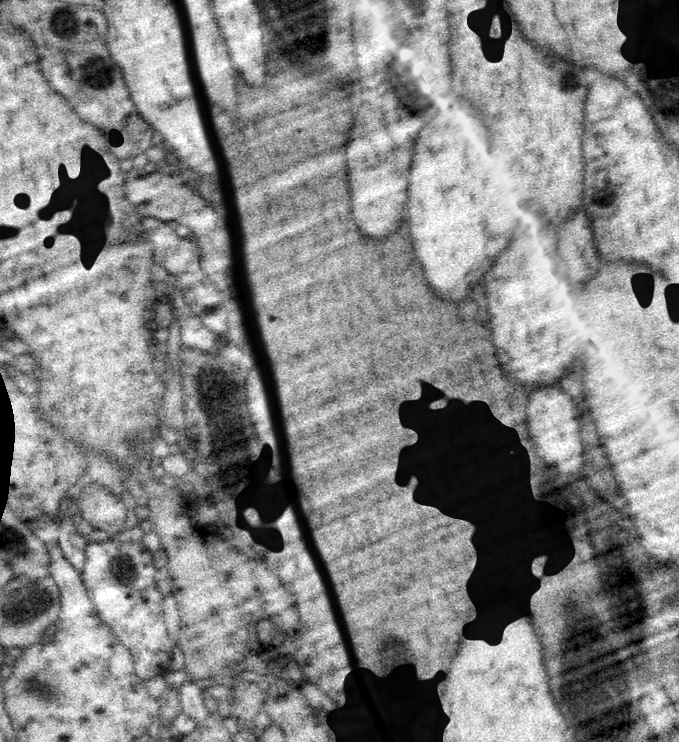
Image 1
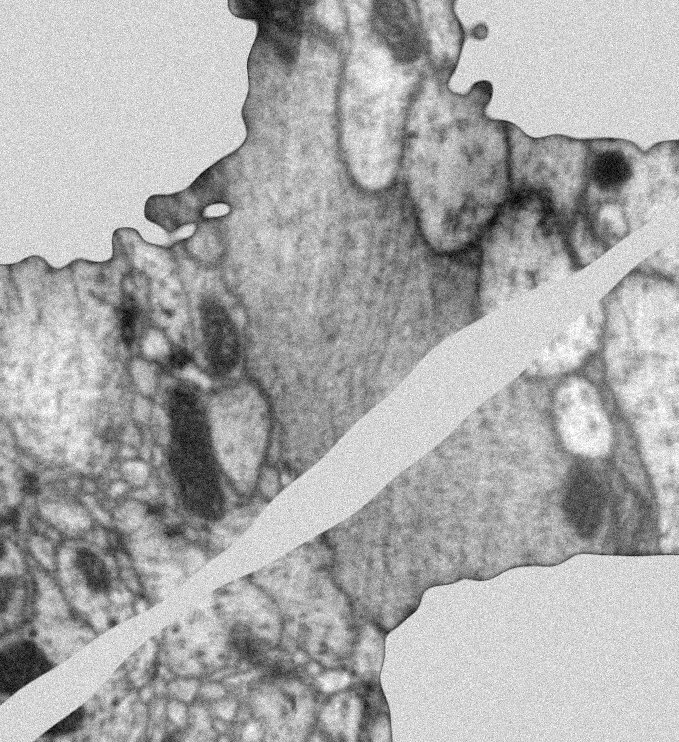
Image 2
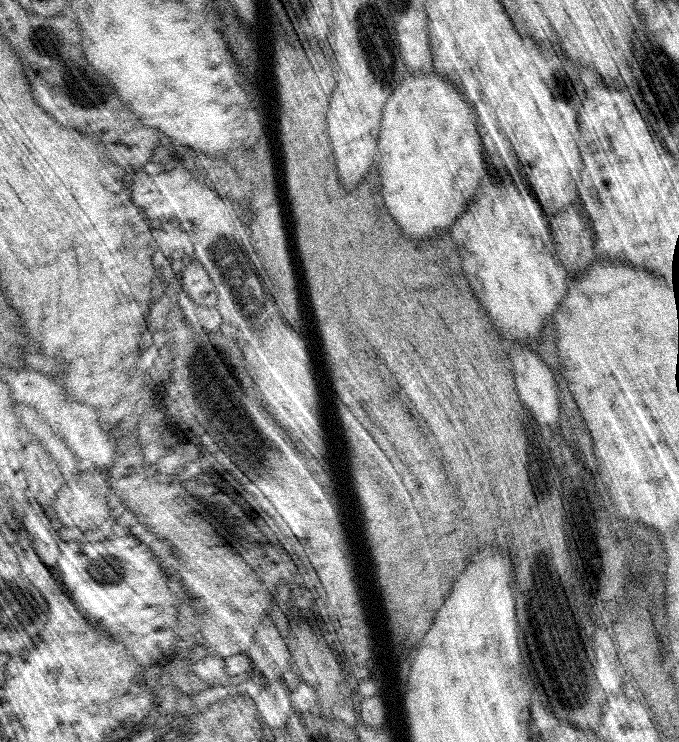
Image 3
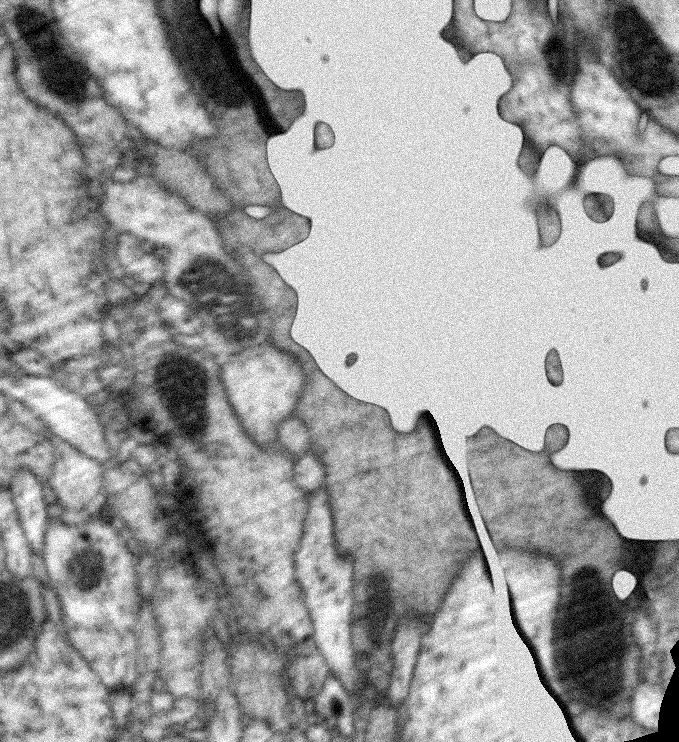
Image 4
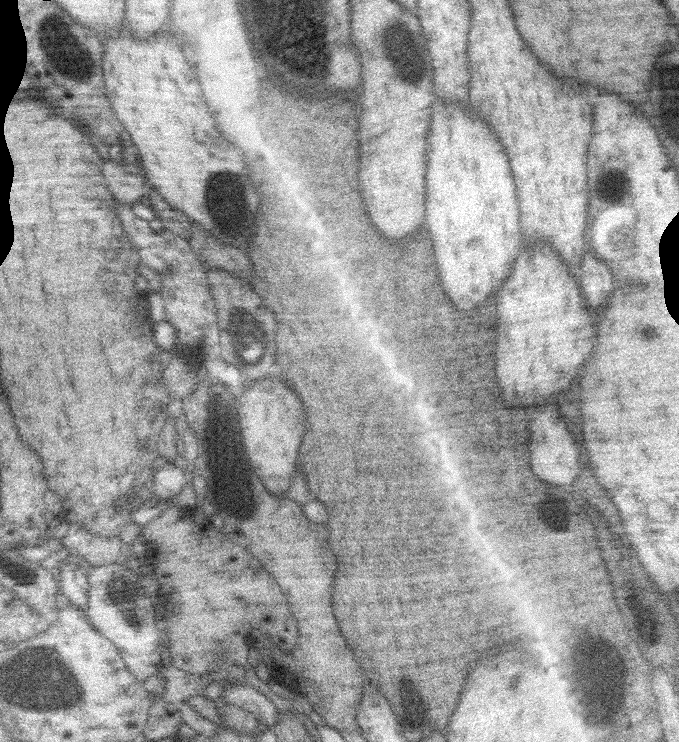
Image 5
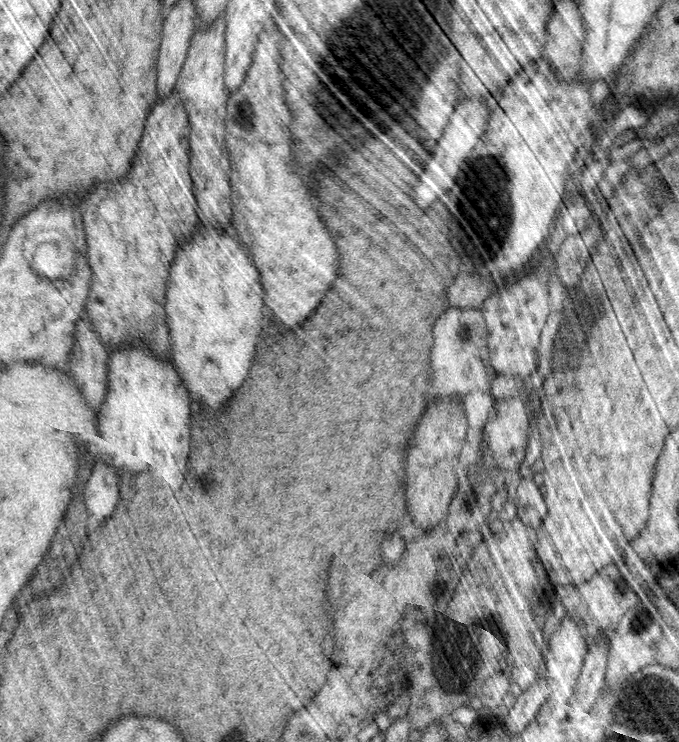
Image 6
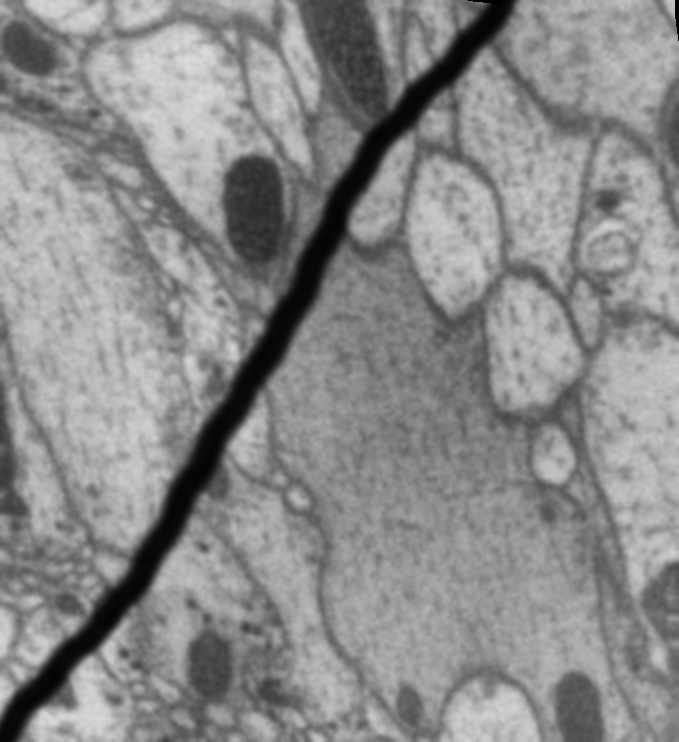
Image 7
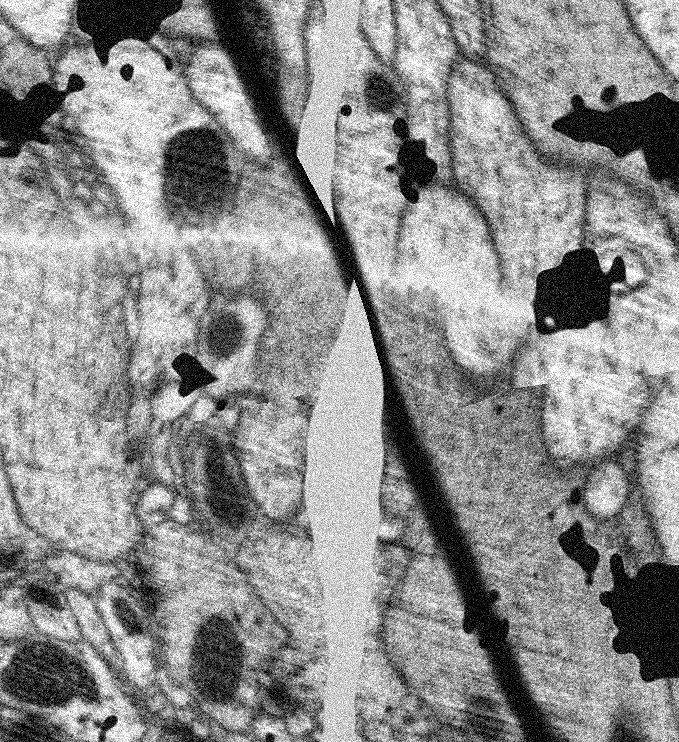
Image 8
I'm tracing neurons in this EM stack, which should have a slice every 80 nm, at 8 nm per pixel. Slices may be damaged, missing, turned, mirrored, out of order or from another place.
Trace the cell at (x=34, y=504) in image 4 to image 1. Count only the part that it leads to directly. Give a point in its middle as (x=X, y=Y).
(x=74, y=547)

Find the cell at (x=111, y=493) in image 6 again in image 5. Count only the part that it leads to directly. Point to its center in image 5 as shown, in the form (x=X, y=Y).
(x=554, y=451)

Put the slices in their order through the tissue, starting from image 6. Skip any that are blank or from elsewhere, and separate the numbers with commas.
6, 8, 7, 5, 2, 1, 3, 4

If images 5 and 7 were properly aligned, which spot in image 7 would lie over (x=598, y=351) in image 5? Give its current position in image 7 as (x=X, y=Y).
(x=588, y=347)

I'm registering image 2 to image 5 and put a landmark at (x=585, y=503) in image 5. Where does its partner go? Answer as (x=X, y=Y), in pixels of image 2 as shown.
(x=621, y=500)

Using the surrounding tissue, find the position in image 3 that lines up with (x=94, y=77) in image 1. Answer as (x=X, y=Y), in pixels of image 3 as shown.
(x=77, y=94)

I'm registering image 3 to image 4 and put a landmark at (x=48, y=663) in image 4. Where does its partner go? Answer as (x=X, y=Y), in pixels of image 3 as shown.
(x=68, y=642)

